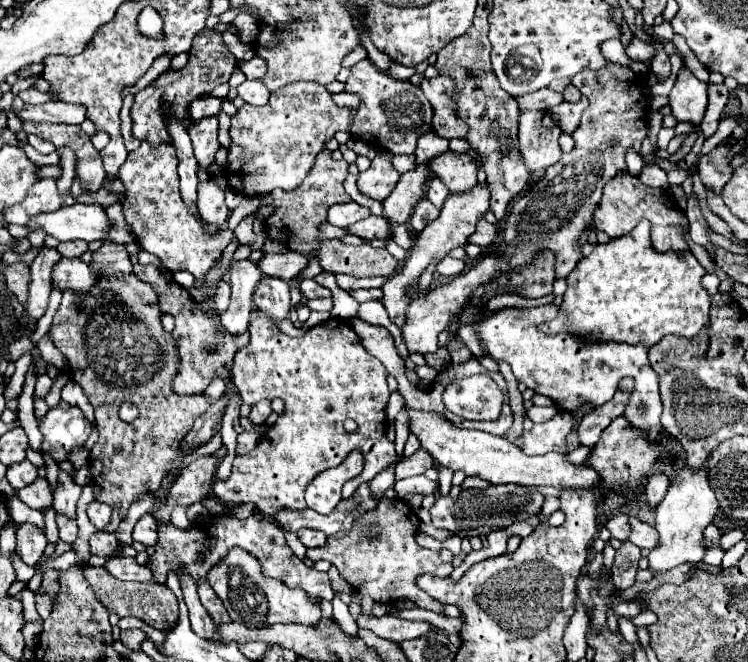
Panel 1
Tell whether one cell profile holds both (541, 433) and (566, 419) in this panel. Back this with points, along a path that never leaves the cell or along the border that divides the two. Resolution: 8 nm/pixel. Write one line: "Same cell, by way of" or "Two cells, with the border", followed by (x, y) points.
Same cell, by way of (542, 434)

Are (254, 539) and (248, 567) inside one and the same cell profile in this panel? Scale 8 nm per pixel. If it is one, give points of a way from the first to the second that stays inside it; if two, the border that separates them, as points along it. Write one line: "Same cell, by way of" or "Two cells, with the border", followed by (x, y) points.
Two cells, with the border (233, 548), (238, 547), (239, 549), (245, 550), (245, 553), (252, 554), (253, 557), (256, 557), (257, 561), (260, 561), (262, 574), (266, 577)

